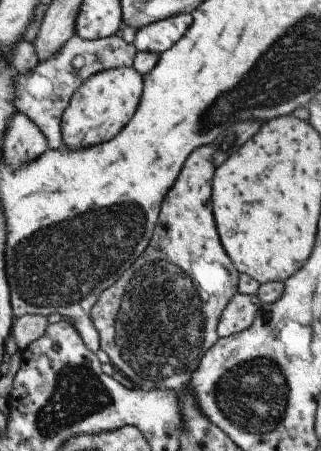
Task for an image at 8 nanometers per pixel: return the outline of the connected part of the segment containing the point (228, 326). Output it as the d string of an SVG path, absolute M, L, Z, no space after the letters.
M237 291L220 313L216 326L217 336L227 338L248 329L258 315L260 304L257 294L241 294Z

